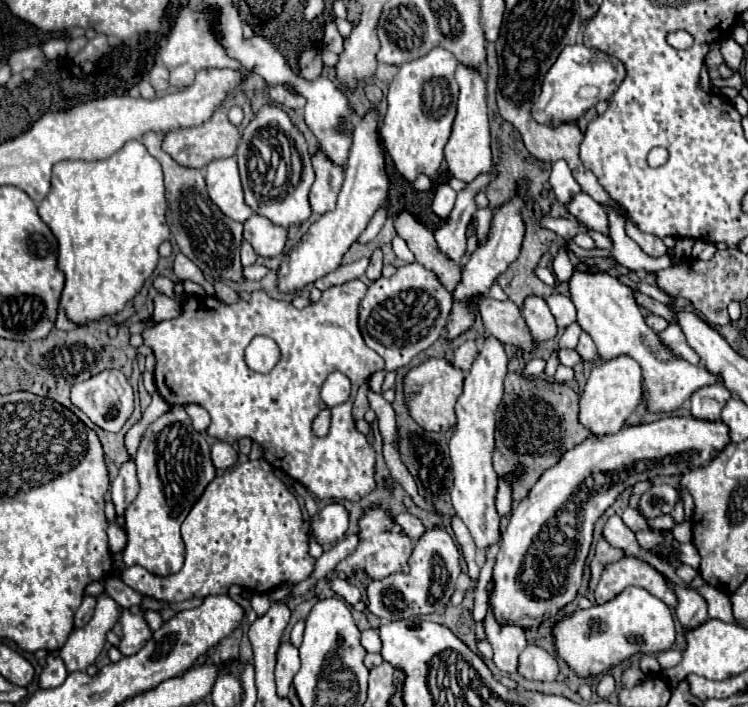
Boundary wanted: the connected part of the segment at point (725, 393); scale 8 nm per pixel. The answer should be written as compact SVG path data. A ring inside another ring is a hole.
M723 384L703 386L703 388L695 390L691 396L691 414L695 418L717 420L729 398L731 398L731 392Z

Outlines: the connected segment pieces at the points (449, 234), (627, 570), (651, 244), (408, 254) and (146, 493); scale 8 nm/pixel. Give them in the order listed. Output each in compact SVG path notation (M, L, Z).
M483 174L477 180L473 180L471 184L467 184L467 188L457 194L455 208L449 214L447 222L437 232L434 232L439 252L445 254L455 264L461 262L461 258L465 256L465 250L467 250L467 224L477 210L473 196L475 196L475 192L483 190L489 184L491 176L493 174Z
M623 556L619 562L613 562L603 570L603 576L595 588L597 604L611 600L627 586L645 588L647 592L651 592L653 596L663 600L667 606L677 604L677 597L672 590L667 588L665 578L649 564L645 564L637 558L629 558L629 556Z
M627 220L627 224L625 224L625 228L627 228L627 236L633 238L633 240L641 246L641 250L647 252L649 256L663 256L663 254L667 252L667 248L665 248L665 244L663 244L661 238L641 232L641 230L639 230L633 222L629 222L629 220Z
M396 236L393 239L392 249L398 258L410 263L415 261L415 257L413 253L409 250L406 242L399 236Z
M171 406L143 434L137 456L139 494L127 506L125 528L127 544L121 552L123 564L139 564L157 576L167 576L183 566L183 540L179 526L191 504L203 494L205 486L215 478L215 466L209 456L209 444L191 424L185 406Z

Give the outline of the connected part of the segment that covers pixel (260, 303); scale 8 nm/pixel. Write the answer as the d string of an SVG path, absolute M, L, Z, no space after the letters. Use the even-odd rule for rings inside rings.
M349 280L349 282L341 284L341 286L331 286L331 288L327 288L327 290L321 294L321 300L319 300L319 302L309 304L309 306L303 308L303 310L293 308L291 302L287 304L287 302L283 302L283 300L269 298L265 292L253 292L253 294L251 294L251 302L241 300L241 302L237 302L237 304L223 304L223 302L219 302L217 298L209 298L209 296L187 296L187 298L183 300L183 314L181 314L179 318L159 322L155 328L143 332L145 344L153 350L155 360L157 360L157 366L155 366L155 384L157 384L157 390L159 390L159 394L161 394L169 404L191 404L191 402L195 402L195 404L201 404L203 408L207 408L207 412L209 412L209 416L211 416L211 426L207 428L207 434L209 434L209 436L215 436L217 440L223 440L223 442L229 442L229 444L235 444L235 442L237 442L239 438L243 438L243 436L255 440L255 442L261 446L263 456L265 456L265 460L267 460L271 466L281 468L285 474L289 474L291 478L299 480L299 482L301 482L309 492L313 492L317 498L321 498L321 500L331 500L331 498L333 498L333 500L351 500L351 502L355 502L355 500L367 496L367 494L375 488L375 482L373 482L375 452L373 452L371 444L367 442L367 438L365 438L361 432L357 432L355 420L353 420L353 416L351 416L351 404L353 404L353 398L355 398L359 386L361 386L363 382L367 382L377 370L383 370L383 368L385 368L383 358L365 344L365 340L363 340L363 336L361 336L361 332L359 332L359 304L361 304L365 292L367 292L367 286L365 286L361 280ZM257 334L271 336L271 338L279 344L279 348L281 348L281 360L277 362L277 366L275 366L269 374L257 374L257 372L247 370L247 364L245 364L245 360L243 360L243 350L245 350L245 346L247 346L247 344L251 342L251 338L255 338ZM331 372L343 372L343 374L351 380L351 386L353 386L353 388L351 388L351 396L349 396L347 402L343 402L343 404L331 408L331 432L329 432L325 438L315 438L313 432L311 432L311 420L313 420L313 418L317 416L317 412L325 406L323 400L321 400L321 396L319 396L319 392L321 392L321 386L323 386L323 382L327 380L327 376L329 376Z

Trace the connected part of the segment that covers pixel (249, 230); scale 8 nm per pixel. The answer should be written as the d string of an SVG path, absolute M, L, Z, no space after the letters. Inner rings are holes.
M253 214L243 224L243 238L259 256L279 256L287 242L287 230L273 226L267 218Z

